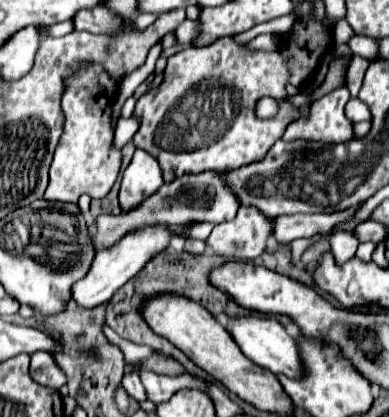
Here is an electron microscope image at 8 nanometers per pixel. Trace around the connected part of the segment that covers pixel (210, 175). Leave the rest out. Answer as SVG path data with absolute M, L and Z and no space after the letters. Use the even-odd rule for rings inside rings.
M205 170L199 174L185 174L175 178L169 184L163 184L157 192L153 192L149 198L145 198L137 208L121 214L101 214L95 218L95 236L93 246L95 250L113 246L123 236L137 232L141 228L149 228L155 224L187 224L187 222L227 222L233 220L237 214L237 208L241 202L237 200L237 194L225 184L225 170Z

